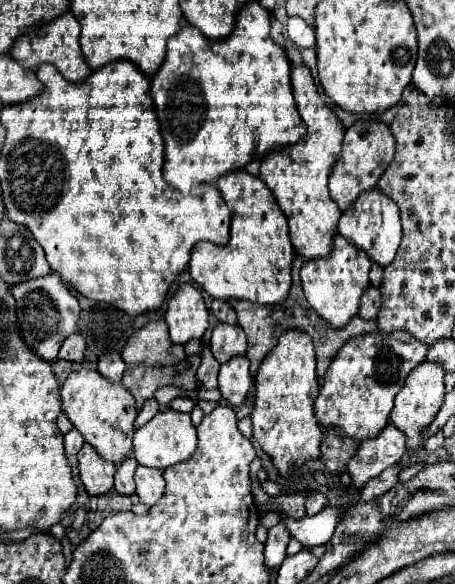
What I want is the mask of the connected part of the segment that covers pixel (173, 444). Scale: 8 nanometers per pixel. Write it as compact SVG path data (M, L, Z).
M174 409L160 411L150 423L136 429L134 433L134 457L144 467L154 467L164 471L170 465L186 461L196 451L196 429L190 421L190 413L180 413Z

